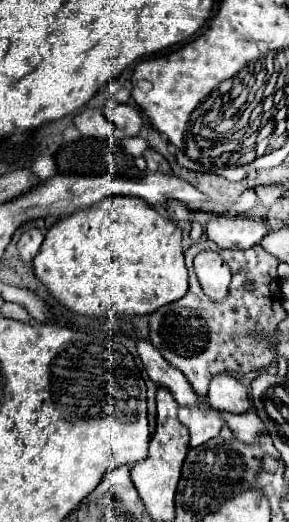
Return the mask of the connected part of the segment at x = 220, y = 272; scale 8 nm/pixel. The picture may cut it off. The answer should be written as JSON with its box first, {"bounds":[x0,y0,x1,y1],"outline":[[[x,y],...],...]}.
{"bounds":[193,250,231,300],"outline":[[[203,250],[195,256],[193,266],[205,294],[211,300],[223,300],[227,296],[227,284],[231,280],[231,272],[225,260],[213,250]]]}

